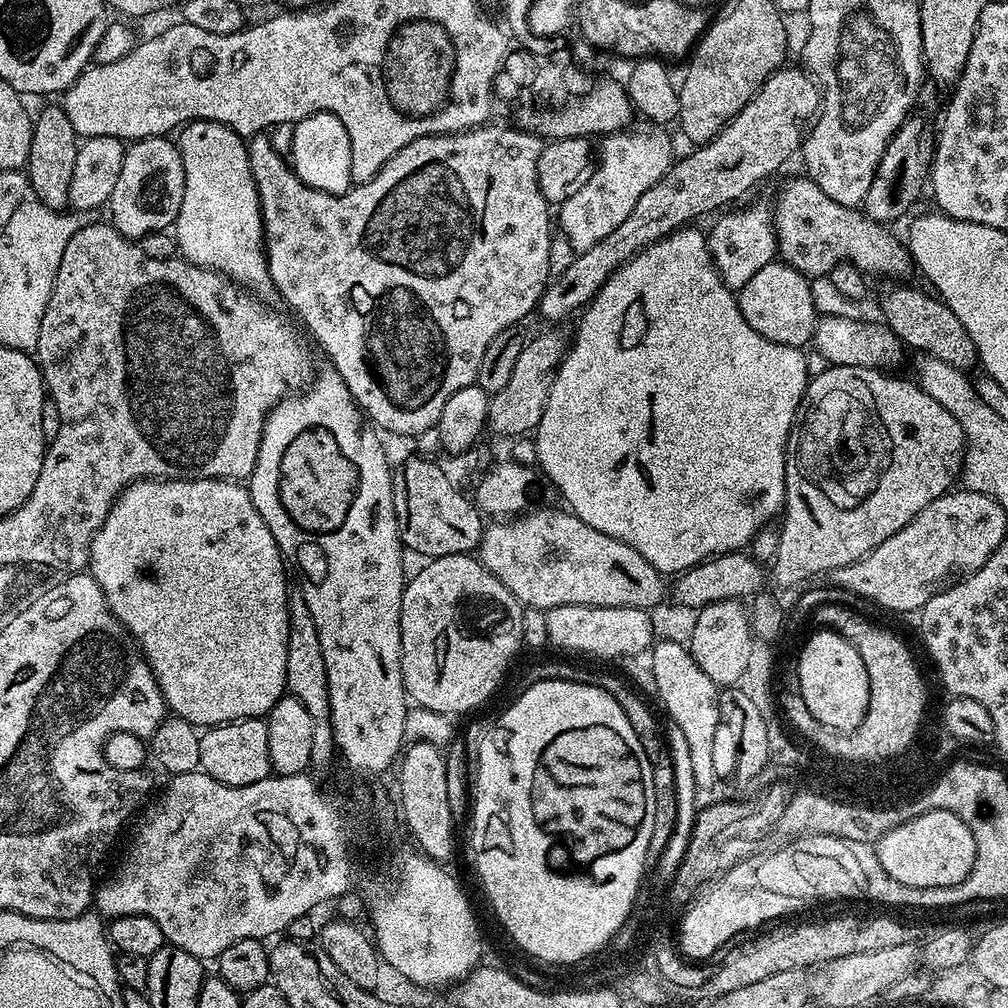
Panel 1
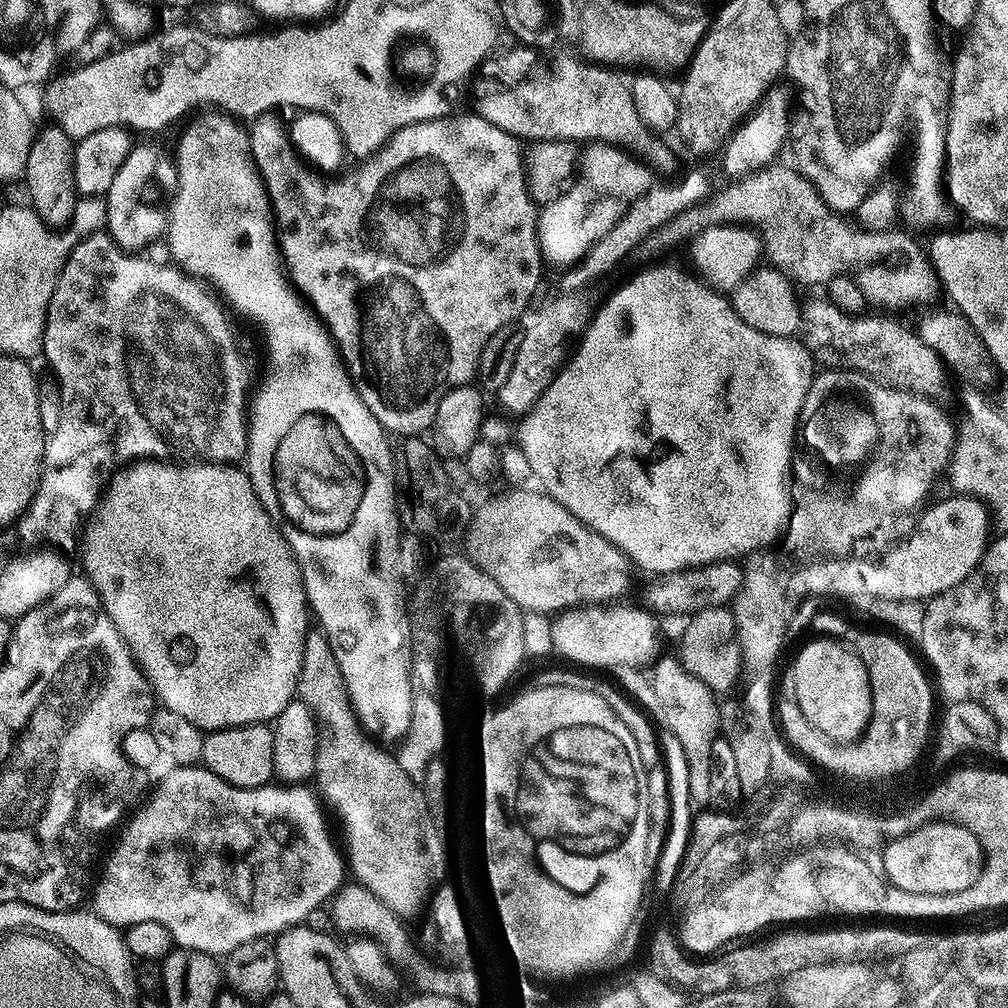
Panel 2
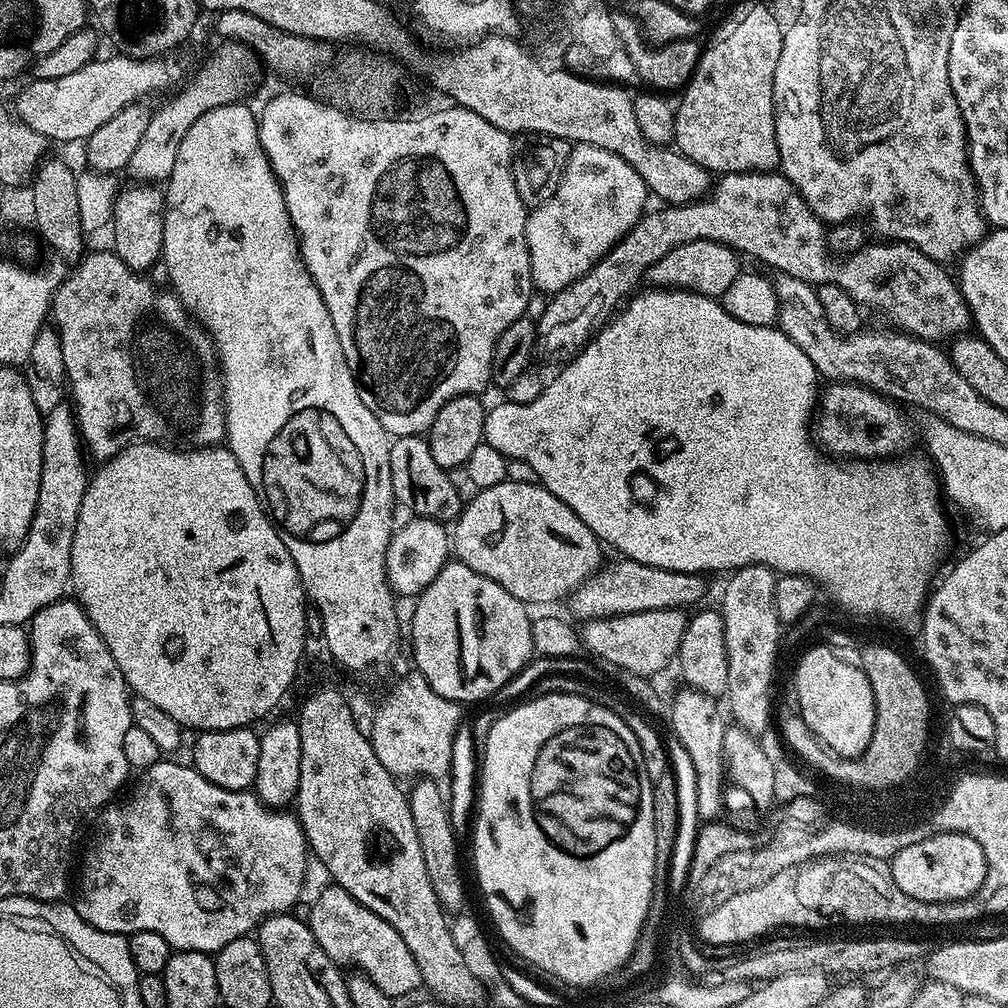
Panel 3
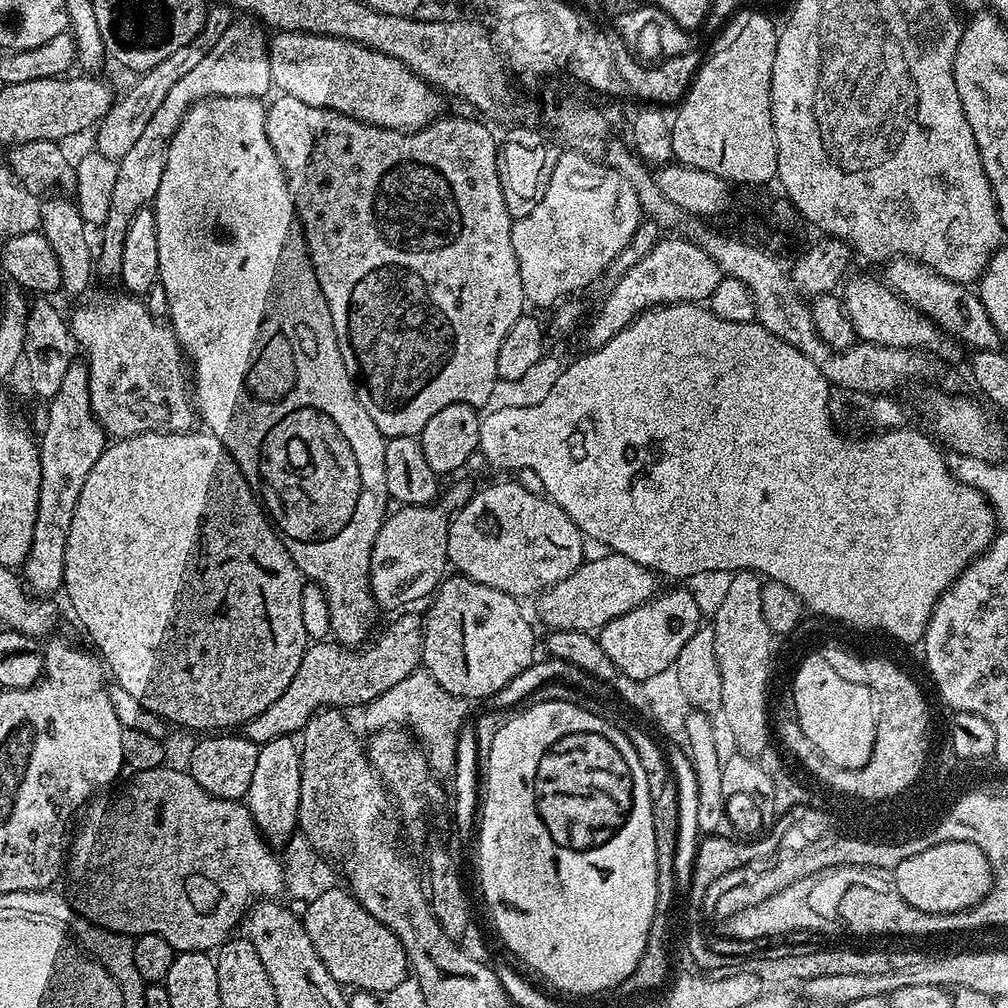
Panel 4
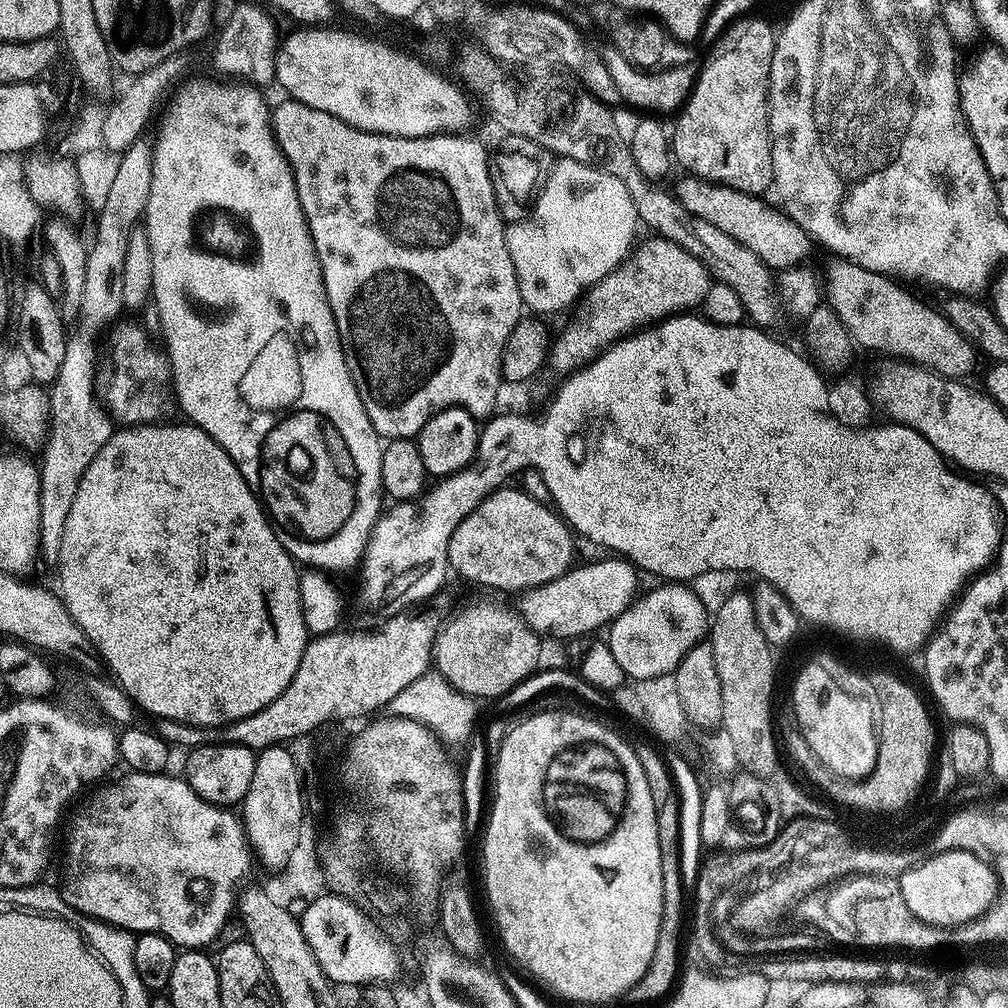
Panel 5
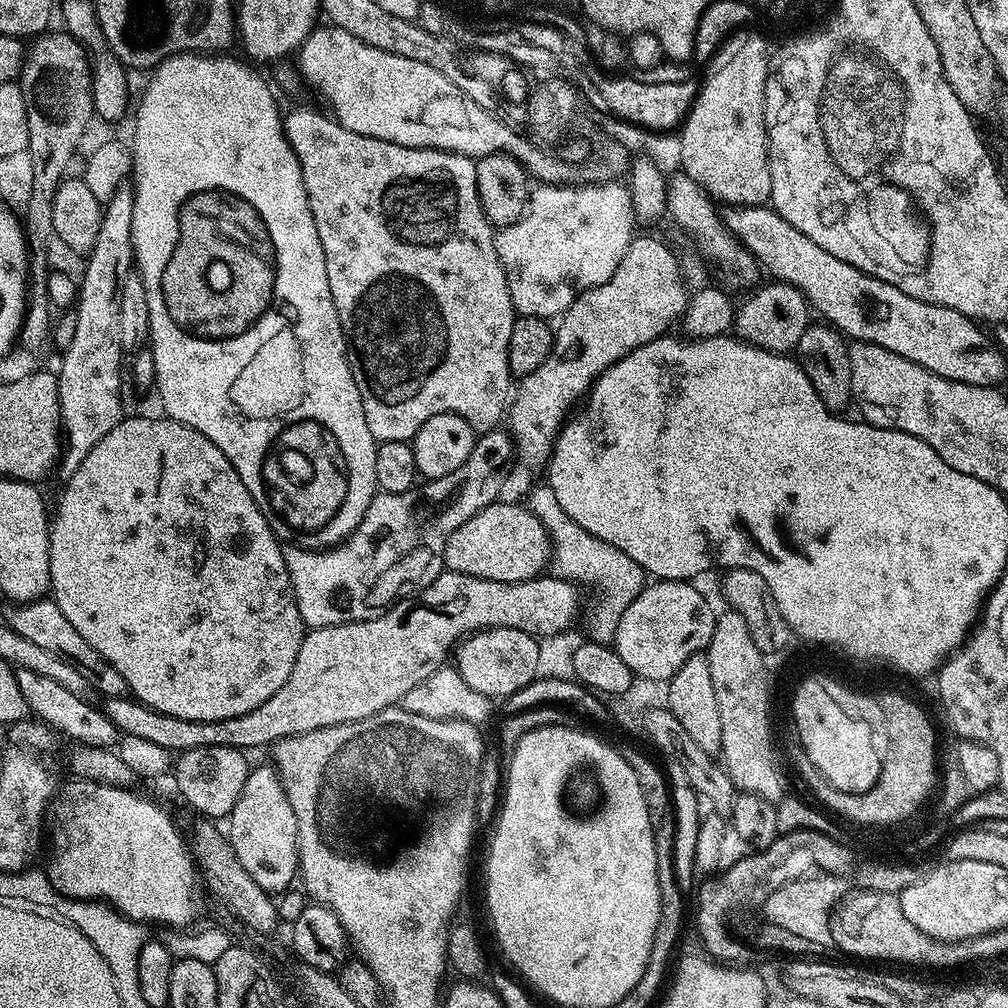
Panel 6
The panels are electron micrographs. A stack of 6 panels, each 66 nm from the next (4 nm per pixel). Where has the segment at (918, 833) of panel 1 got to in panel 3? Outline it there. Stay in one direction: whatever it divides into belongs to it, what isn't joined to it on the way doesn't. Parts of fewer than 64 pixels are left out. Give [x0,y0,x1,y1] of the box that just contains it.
[890,832,988,903]

